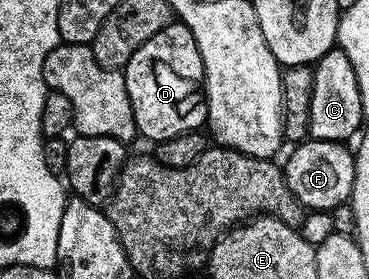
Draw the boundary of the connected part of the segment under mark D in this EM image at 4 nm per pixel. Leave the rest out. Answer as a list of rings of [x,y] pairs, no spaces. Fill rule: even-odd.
[[[173,20],[160,32],[146,40],[136,52],[130,56],[127,66],[122,70],[126,92],[130,96],[130,104],[136,121],[136,133],[142,139],[149,138],[152,144],[170,140],[174,136],[191,134],[199,131],[208,120],[208,104],[204,101],[204,91],[201,89],[204,80],[204,65],[198,52],[198,44],[186,28],[186,24]]]

